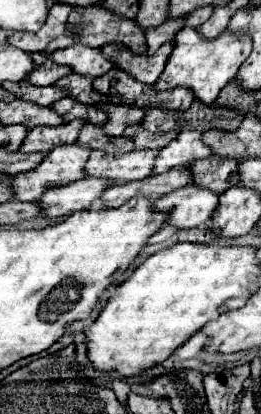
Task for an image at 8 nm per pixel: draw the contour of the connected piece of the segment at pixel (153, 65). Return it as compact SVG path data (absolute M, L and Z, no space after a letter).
M167 42L153 56L145 56L145 54L129 52L129 48L121 48L121 44L109 44L103 48L103 54L109 60L113 60L117 68L123 68L125 72L129 72L139 82L155 84L157 78L161 76L169 56L171 56L171 50L173 50L173 42Z

